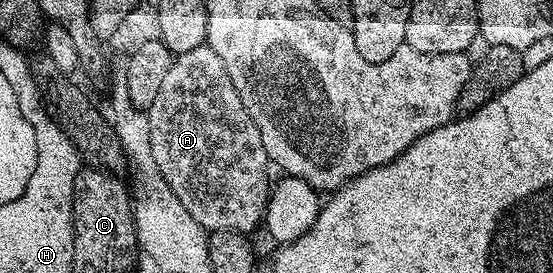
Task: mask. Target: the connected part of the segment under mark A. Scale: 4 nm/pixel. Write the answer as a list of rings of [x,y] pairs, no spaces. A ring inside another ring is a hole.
[[[207,44],[176,56],[156,100],[147,112],[153,161],[193,221],[197,221],[208,232],[227,230],[252,234],[251,231],[262,224],[267,211],[271,162],[262,144],[260,130],[249,116],[221,57]]]

